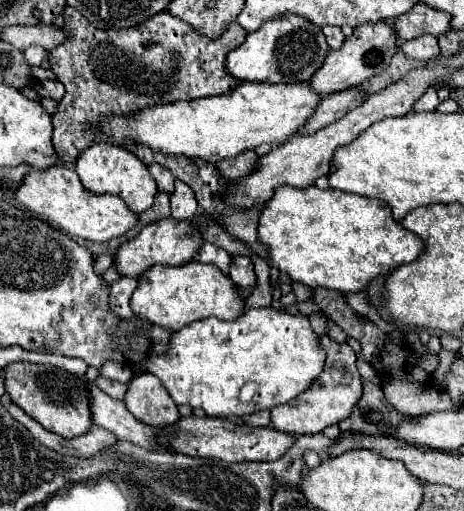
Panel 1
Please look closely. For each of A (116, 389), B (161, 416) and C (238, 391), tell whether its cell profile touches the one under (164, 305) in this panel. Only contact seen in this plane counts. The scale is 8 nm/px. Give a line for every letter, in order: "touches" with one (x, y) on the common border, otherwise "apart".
A: apart
B: apart
C: touches (208, 318)

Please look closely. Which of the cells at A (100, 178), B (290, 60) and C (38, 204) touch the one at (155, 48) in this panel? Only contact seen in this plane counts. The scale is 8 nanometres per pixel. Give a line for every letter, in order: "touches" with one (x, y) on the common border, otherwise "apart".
A: touches (86, 148)
B: touches (225, 60)
C: touches (65, 165)

